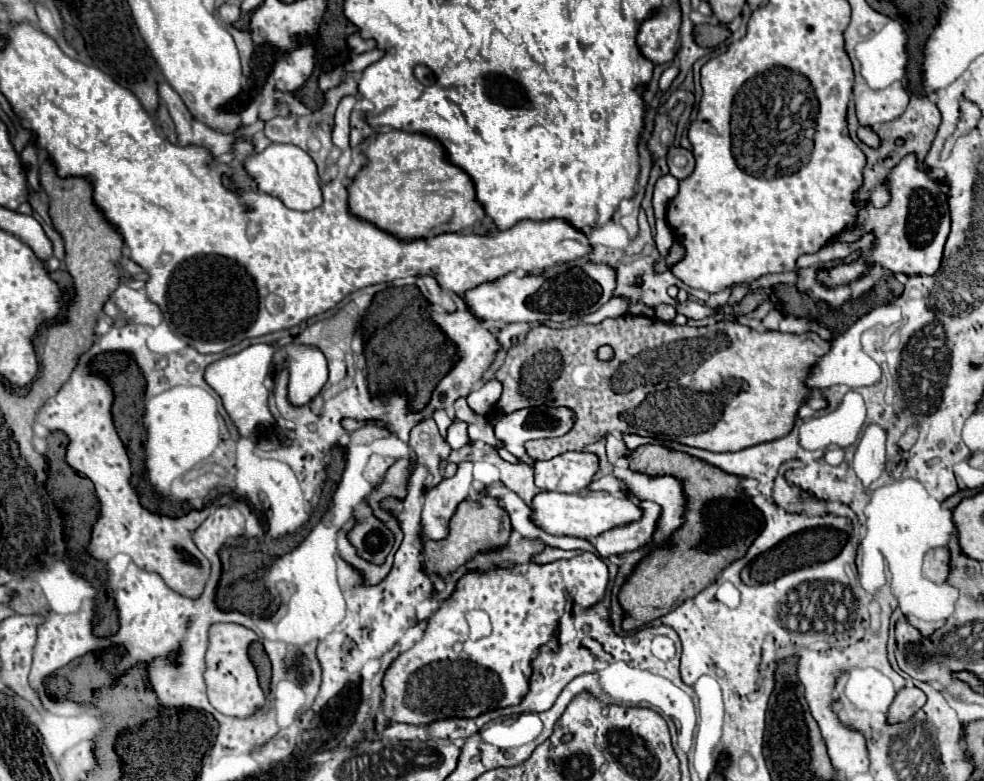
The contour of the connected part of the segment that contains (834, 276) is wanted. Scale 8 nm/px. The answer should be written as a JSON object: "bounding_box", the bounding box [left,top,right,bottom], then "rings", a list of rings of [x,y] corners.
{"bounding_box":[818,262,866,288],"rings":[[[854,262],[854,264],[840,264],[828,272],[820,272],[818,274],[818,280],[824,282],[826,286],[830,288],[836,288],[836,286],[842,286],[842,284],[848,284],[852,280],[856,280],[862,272],[862,268],[866,266],[866,262]]]}

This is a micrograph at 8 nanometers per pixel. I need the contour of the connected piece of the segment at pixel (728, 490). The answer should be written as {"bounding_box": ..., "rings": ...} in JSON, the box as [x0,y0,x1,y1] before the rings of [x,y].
{"bounding_box":[618,444,764,630],"rings":[[[662,444],[640,446],[630,458],[634,470],[674,474],[684,480],[690,504],[686,506],[686,528],[674,536],[674,546],[668,550],[652,550],[622,586],[618,598],[628,614],[622,624],[624,630],[636,630],[702,592],[708,584],[716,582],[728,564],[744,558],[752,542],[764,530],[764,516],[740,488],[740,476],[728,474],[696,456],[670,450]]]}

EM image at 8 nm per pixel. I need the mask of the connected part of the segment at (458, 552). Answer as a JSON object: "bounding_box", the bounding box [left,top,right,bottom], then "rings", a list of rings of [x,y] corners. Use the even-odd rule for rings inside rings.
{"bounding_box":[422,494,512,576],"rings":[[[482,494],[478,502],[472,502],[470,498],[462,500],[450,520],[450,532],[444,540],[426,540],[424,550],[422,550],[422,564],[428,574],[438,574],[446,576],[454,572],[458,566],[462,566],[466,560],[470,560],[476,552],[486,550],[486,548],[496,548],[504,546],[510,538],[512,526],[510,526],[510,516],[508,512],[500,506],[498,498],[492,498],[488,494]]]}

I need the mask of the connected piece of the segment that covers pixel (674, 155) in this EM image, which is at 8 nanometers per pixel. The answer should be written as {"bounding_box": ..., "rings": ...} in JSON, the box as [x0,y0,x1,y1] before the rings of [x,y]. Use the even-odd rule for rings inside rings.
{"bounding_box":[666,146,694,180],"rings":[[[678,146],[678,148],[670,148],[668,150],[668,156],[666,156],[666,162],[668,162],[668,168],[670,168],[670,174],[676,176],[678,180],[690,176],[690,172],[694,170],[694,156],[690,150]]]}

